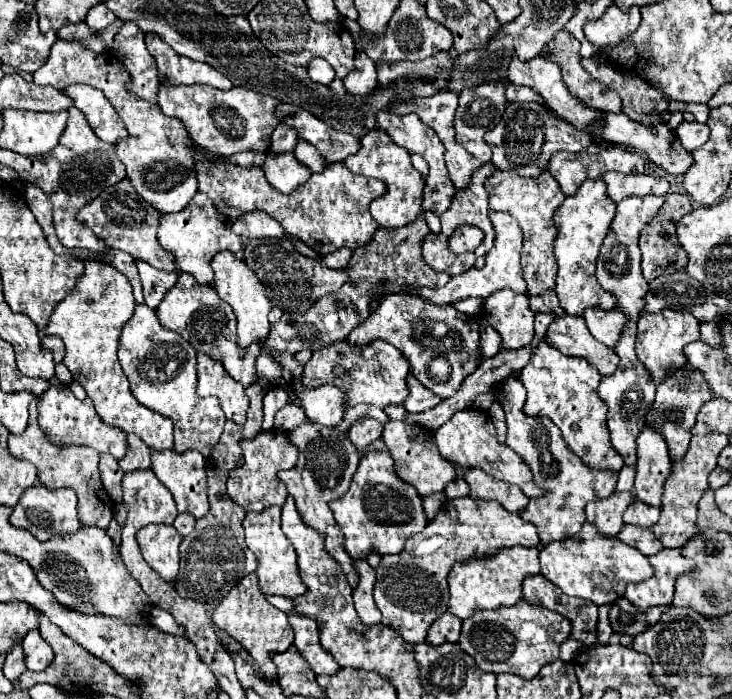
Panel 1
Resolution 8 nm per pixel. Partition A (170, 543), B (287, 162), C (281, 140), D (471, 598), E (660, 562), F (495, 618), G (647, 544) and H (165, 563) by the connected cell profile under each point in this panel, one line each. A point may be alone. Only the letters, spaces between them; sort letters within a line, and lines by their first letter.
A H
B
C
D
E
F
G

